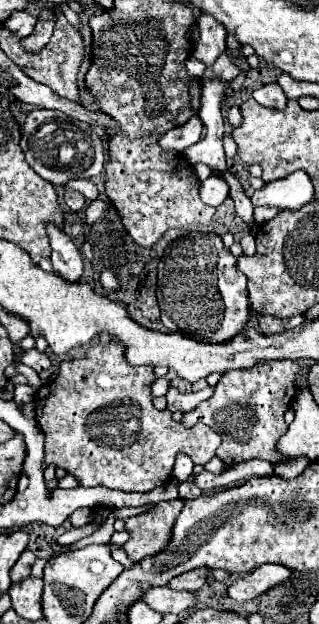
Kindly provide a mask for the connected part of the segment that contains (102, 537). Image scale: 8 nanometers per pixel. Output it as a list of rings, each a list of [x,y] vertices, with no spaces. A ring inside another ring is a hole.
[[[112,511],[105,524],[103,524],[97,531],[70,545],[64,546],[64,548],[67,549],[67,551],[76,551],[90,544],[108,544],[113,532],[115,531],[113,526],[115,520],[114,511]]]

